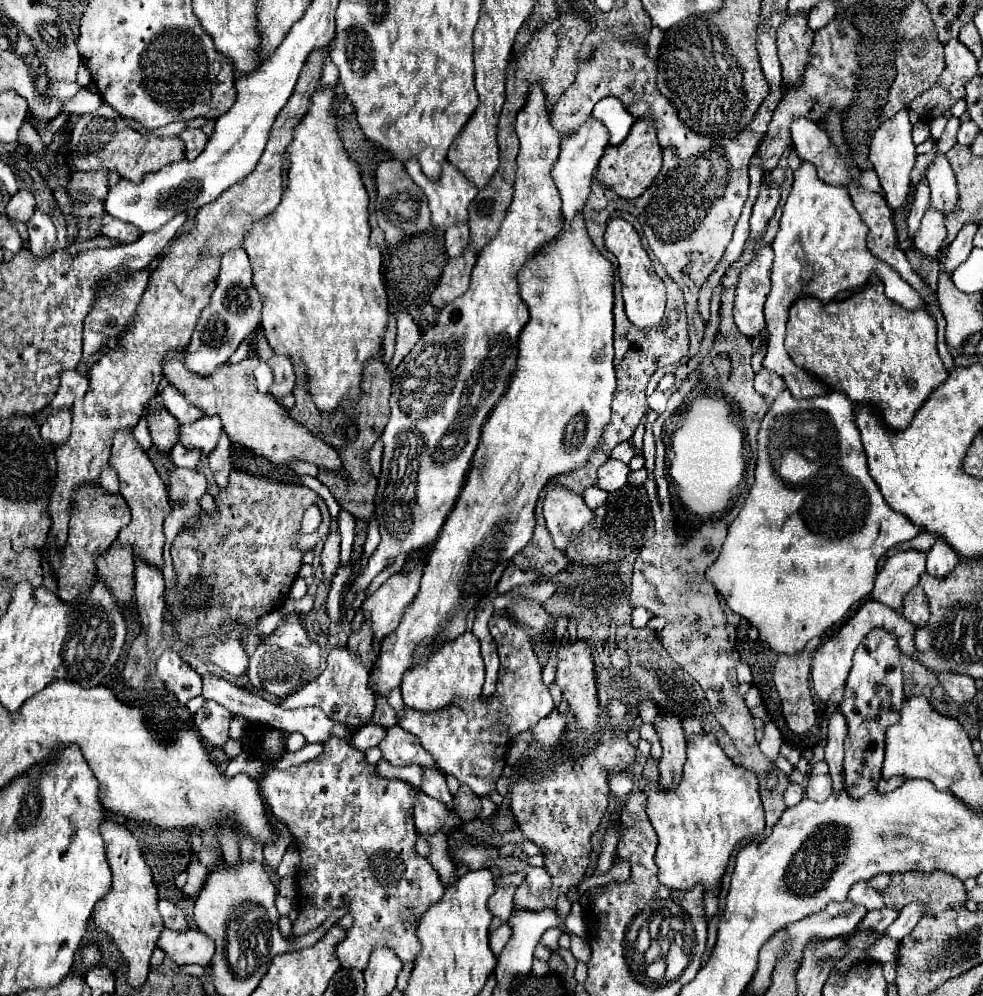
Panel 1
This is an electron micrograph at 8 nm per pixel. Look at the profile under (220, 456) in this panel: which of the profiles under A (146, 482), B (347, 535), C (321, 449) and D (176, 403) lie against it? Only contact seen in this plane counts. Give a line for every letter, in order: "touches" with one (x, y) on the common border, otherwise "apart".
A: apart
B: apart
C: touches (227, 435)
D: apart

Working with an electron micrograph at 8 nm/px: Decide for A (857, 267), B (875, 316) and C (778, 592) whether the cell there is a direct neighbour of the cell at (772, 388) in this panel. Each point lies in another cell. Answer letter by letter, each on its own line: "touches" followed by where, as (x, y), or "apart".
A: touches (776, 374)
B: apart
C: touches (777, 394)

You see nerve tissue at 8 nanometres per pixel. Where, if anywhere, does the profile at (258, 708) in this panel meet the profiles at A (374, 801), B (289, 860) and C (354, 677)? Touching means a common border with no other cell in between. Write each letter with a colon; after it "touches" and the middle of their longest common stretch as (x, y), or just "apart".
A: touches (337, 737)
B: apart
C: touches (311, 706)

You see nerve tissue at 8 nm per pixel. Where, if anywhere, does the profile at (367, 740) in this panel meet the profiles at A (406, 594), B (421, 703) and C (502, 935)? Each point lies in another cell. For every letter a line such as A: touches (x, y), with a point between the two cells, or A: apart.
A: apart
B: apart
C: apart

